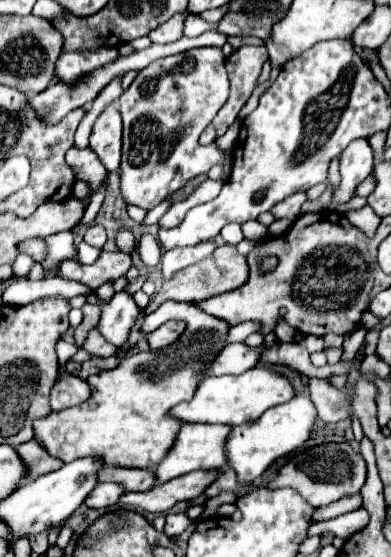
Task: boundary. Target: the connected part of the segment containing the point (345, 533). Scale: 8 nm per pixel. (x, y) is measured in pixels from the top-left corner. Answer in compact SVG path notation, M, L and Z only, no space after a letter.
M361 507L357 511L351 511L347 515L339 515L331 521L314 523L309 528L306 539L315 535L322 535L325 532L333 533L341 539L349 539L353 533L361 531L369 523L369 513Z

